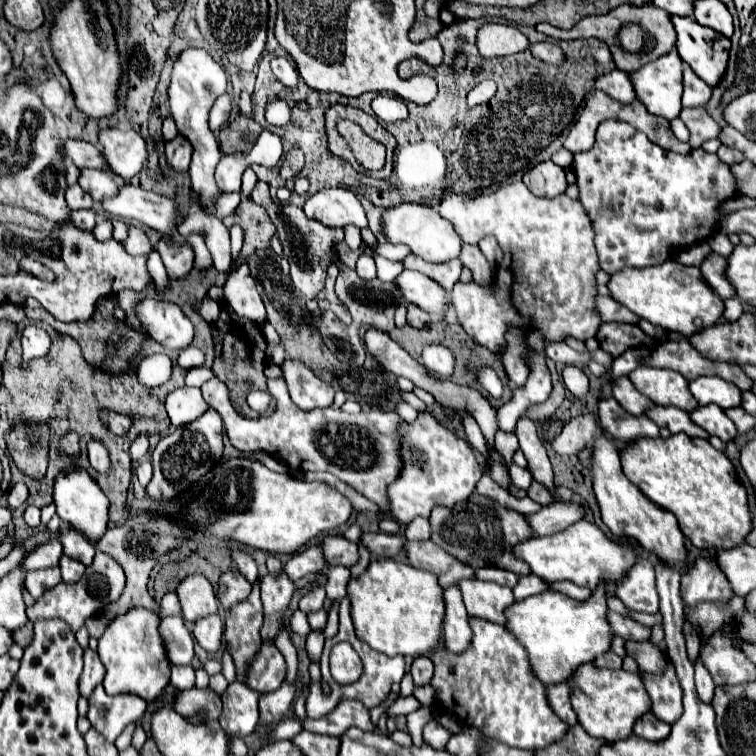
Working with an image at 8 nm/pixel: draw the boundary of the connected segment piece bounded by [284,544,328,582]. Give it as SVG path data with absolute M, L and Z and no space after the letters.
M312 544L312 546L304 548L302 552L298 552L292 560L288 560L284 564L284 570L288 572L288 576L294 582L304 578L306 574L322 572L324 568L328 568L328 562L326 562L326 558L322 554L322 546L320 544Z

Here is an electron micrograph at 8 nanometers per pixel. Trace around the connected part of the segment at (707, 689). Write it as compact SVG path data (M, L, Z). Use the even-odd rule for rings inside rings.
M696 660L694 664L694 670L696 670L696 690L698 690L698 696L702 702L708 702L712 704L712 694L714 694L714 682L708 674L708 670Z

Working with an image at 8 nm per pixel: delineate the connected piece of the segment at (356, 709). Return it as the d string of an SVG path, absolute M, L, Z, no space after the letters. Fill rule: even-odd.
M344 700L328 716L320 720L306 718L302 724L310 732L328 734L328 736L340 736L344 734L344 730L350 730L350 728L360 728L364 732L378 730L376 724L370 720L370 710L362 702L356 702L356 700Z

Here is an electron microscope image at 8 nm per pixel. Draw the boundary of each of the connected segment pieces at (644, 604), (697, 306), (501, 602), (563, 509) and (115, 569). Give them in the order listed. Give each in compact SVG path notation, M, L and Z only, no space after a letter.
M640 558L632 570L616 584L616 596L634 612L658 614L660 598L656 590L656 574L650 560Z
M668 260L660 266L648 268L624 268L622 272L612 274L608 288L612 298L636 316L656 326L682 332L684 336L692 336L696 330L714 326L724 314L724 300L708 286L700 268L684 266L678 260Z
M462 580L458 584L464 596L464 604L470 616L478 616L500 626L506 626L504 610L512 606L512 590L494 582Z
M556 500L544 506L540 512L526 516L530 526L534 528L534 536L548 536L568 528L572 522L582 520L586 514L584 504L572 500Z
M98 550L96 556L94 556L92 566L86 568L80 582L76 582L76 584L60 582L60 586L54 586L54 588L46 590L44 596L40 596L36 600L36 604L30 606L26 612L28 612L28 618L32 622L36 618L60 618L70 626L72 632L78 632L84 626L86 618L98 614L106 604L118 600L124 586L126 586L126 574L124 574L122 566L116 560L112 560L108 554Z

